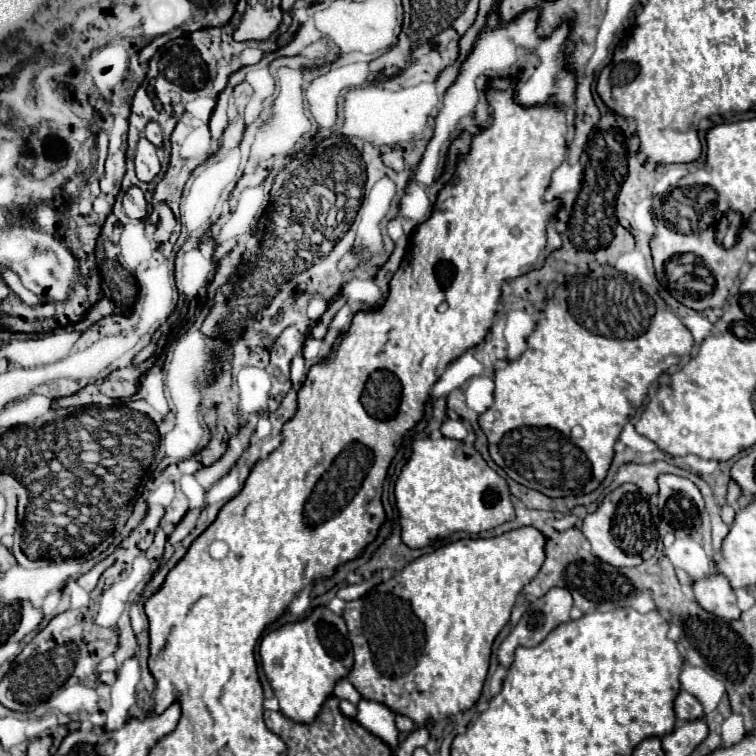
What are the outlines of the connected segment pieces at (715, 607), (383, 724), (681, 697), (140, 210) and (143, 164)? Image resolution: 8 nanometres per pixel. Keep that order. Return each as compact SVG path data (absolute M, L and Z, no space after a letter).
M720 572L694 580L692 592L696 602L708 612L726 620L734 620L740 616L734 590L730 588L726 576L722 576Z
M362 698L358 702L356 720L366 730L370 730L378 738L382 738L388 746L394 748L398 744L398 728L394 726L394 712L388 710L388 706L380 704L380 702L368 702L366 698Z
M680 690L680 692L678 692L678 696L676 696L676 700L674 700L674 712L676 712L676 718L678 718L680 722L704 716L700 702L698 702L696 698L692 698L692 694L688 694L686 690Z
M130 186L124 192L122 198L122 208L130 218L144 218L146 216L146 200L144 200L144 192L138 186Z
M140 136L138 140L134 166L136 166L136 176L144 182L150 182L160 172L160 160L156 156L156 148L146 136Z

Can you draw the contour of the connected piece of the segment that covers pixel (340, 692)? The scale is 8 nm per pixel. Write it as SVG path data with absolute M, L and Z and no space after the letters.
M342 678L342 680L336 682L336 686L334 686L334 694L336 694L338 698L346 698L346 700L350 700L352 704L356 704L356 702L360 700L360 692L358 692L346 678Z

